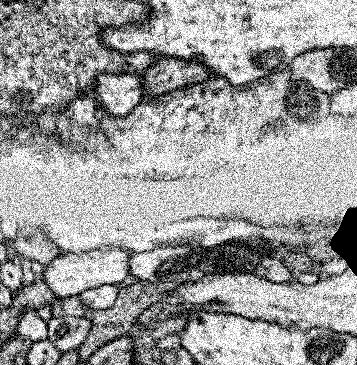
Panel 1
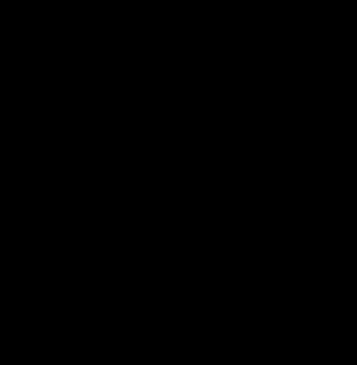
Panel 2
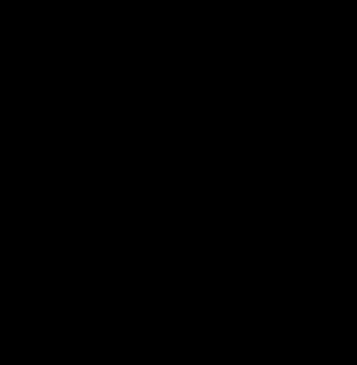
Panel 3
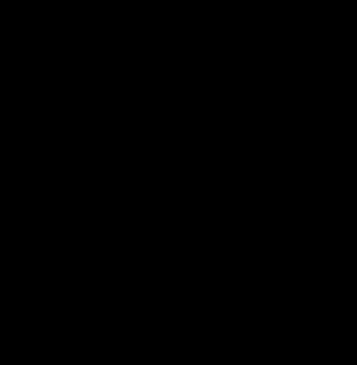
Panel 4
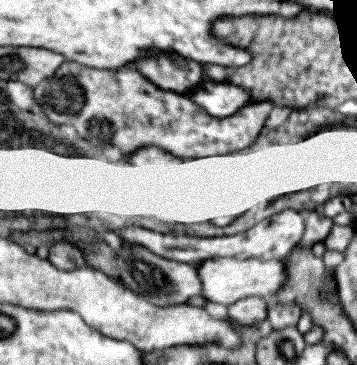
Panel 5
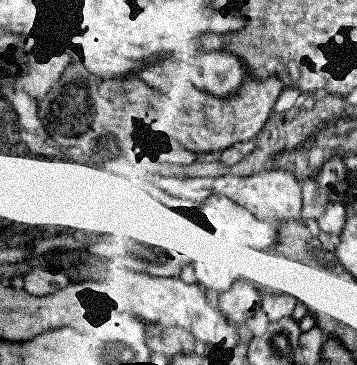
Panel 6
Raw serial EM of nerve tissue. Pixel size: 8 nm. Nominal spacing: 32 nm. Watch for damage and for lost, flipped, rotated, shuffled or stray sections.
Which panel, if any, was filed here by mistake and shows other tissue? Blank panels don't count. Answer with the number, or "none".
none

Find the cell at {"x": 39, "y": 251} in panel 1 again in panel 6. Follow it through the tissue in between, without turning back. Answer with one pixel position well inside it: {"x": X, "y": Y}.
{"x": 314, "y": 203}

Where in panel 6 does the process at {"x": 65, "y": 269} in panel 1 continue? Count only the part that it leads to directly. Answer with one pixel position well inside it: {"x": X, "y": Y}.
{"x": 227, "y": 228}

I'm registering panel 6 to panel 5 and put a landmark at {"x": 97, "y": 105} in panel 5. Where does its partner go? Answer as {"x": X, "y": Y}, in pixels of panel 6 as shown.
{"x": 102, "y": 120}

